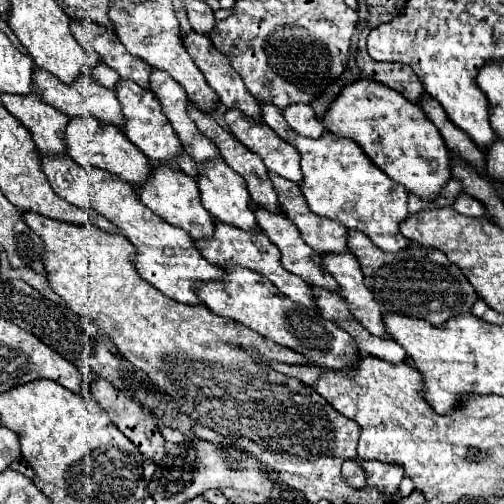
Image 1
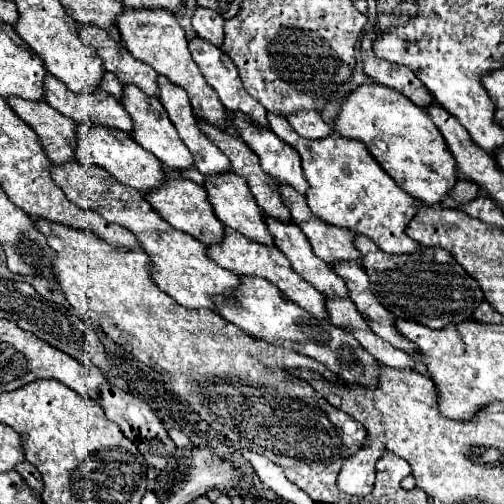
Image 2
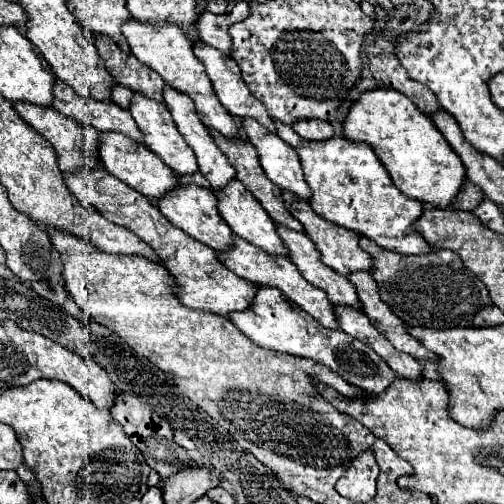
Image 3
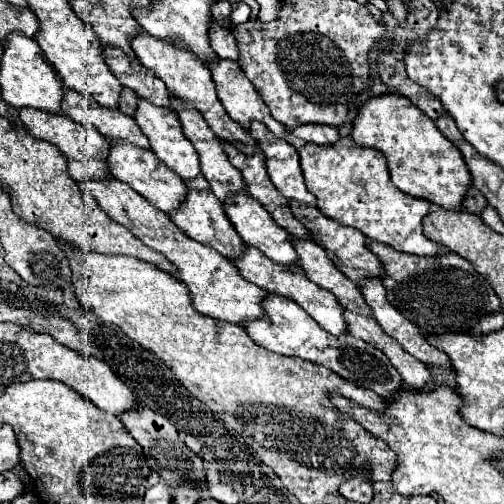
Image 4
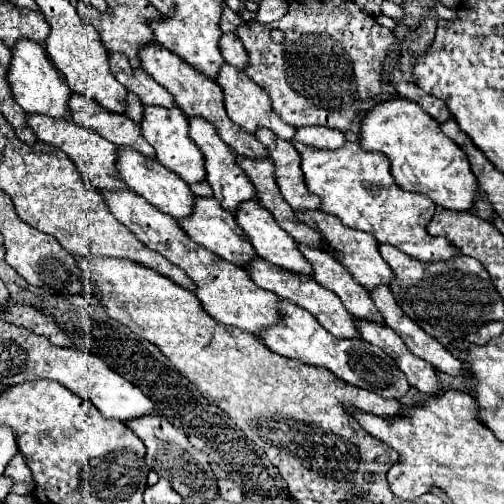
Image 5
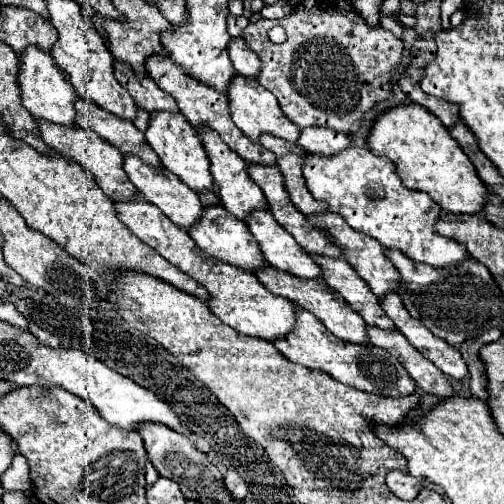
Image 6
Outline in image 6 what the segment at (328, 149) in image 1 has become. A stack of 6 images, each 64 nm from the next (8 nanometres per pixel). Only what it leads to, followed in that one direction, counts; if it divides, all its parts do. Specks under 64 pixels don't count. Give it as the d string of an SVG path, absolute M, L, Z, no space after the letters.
M350 146L332 156L314 156L306 152L302 170L308 190L316 200L328 204L328 212L340 214L354 230L376 238L384 248L396 248L408 258L434 268L458 264L468 258L468 252L460 242L434 232L434 224L440 218L440 206L428 194L404 188L392 160L374 156L368 148Z

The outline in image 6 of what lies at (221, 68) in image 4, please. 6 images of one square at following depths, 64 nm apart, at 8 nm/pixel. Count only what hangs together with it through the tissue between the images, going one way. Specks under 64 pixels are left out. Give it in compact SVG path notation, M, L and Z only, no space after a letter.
M232 76L230 86L228 86L228 106L230 106L230 116L236 122L236 126L254 142L258 142L260 134L268 132L272 136L284 138L288 142L296 142L300 136L300 128L296 124L290 124L290 120L280 112L276 98L272 96L272 92L268 92L264 86L258 84L258 80L252 80L248 76Z

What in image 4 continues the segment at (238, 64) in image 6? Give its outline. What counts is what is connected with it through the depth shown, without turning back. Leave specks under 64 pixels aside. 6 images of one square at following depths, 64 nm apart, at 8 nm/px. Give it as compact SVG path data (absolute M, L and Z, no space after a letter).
M212 18L212 50L226 60L238 60L238 46L228 28L228 22Z

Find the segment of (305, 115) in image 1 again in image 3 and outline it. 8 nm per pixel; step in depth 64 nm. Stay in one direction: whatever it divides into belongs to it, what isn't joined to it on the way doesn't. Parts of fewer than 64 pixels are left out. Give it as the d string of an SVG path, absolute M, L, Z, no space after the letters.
M300 120L292 124L292 128L304 140L328 140L334 136L330 122L324 122L324 120Z

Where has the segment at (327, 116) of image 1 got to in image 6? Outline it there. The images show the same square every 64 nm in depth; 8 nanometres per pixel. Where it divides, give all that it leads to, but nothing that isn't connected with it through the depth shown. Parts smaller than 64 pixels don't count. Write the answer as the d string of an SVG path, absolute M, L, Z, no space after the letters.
M414 102L388 108L376 116L366 142L372 154L388 156L394 162L398 178L406 188L426 192L446 212L480 214L480 208L484 208L488 188L480 182L468 156L446 132L446 126L426 108Z

